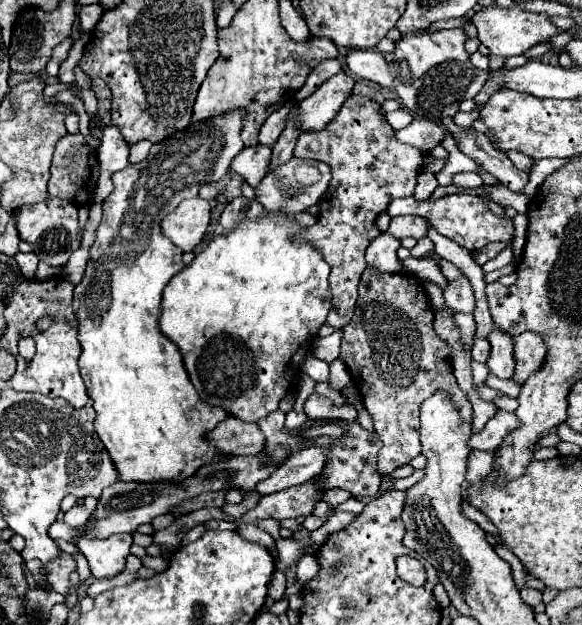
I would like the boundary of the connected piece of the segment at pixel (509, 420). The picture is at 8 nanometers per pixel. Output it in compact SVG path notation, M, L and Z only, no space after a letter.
M498 411L488 423L486 427L480 431L478 437L472 437L468 441L468 445L472 449L482 449L482 451L492 451L496 447L502 445L504 437L514 431L516 427L520 427L520 421L516 417L516 413L508 413L508 411Z

